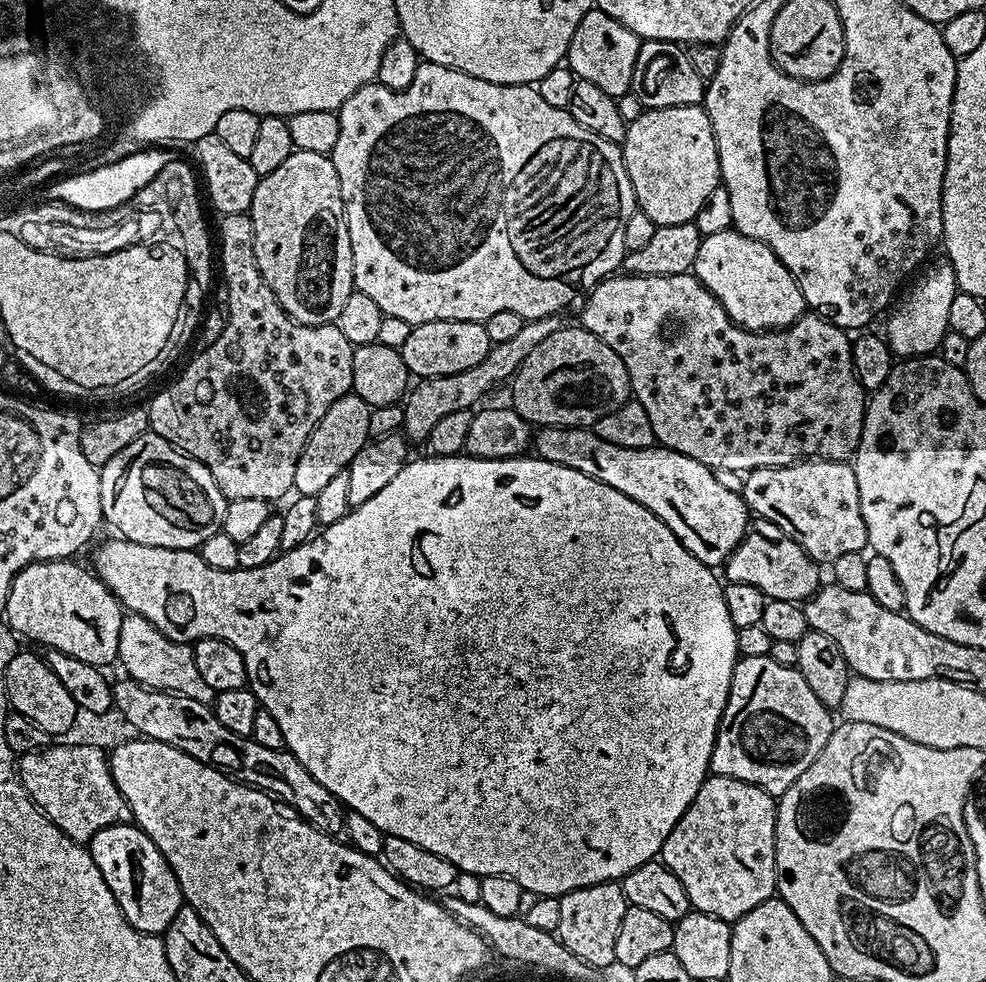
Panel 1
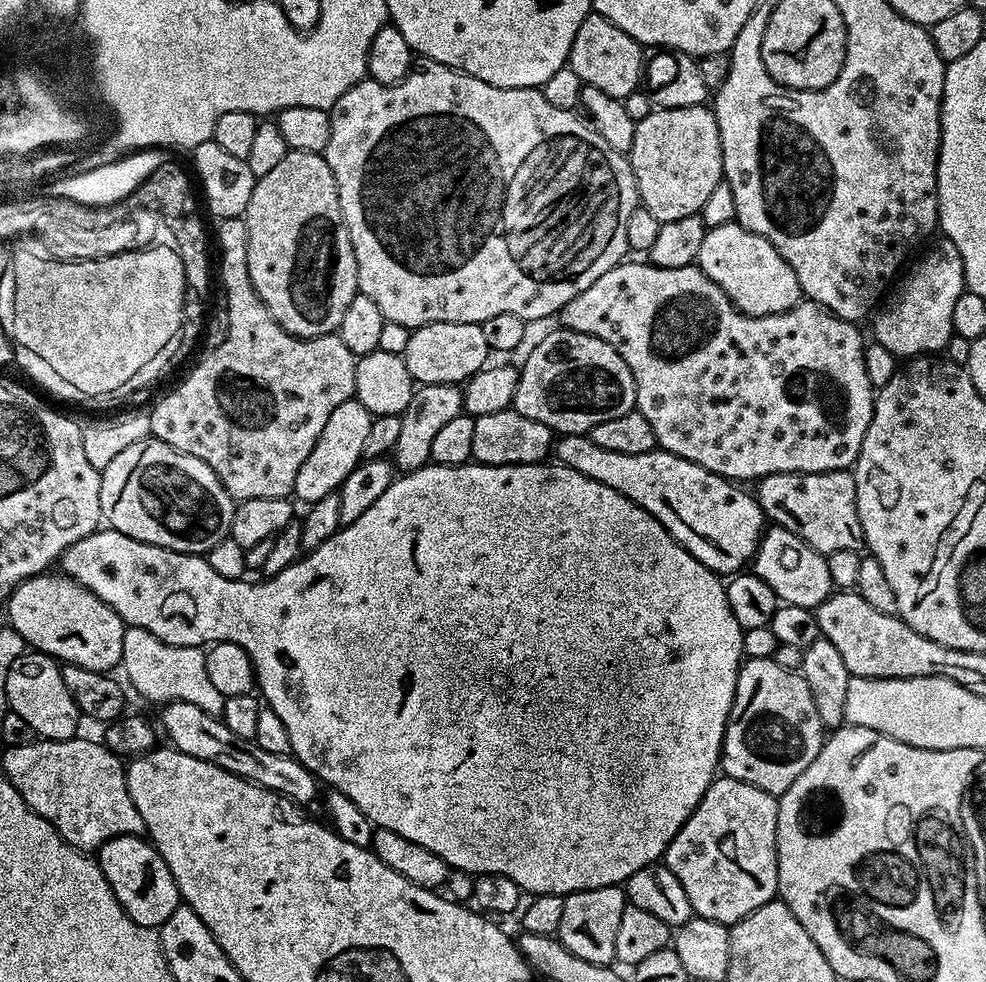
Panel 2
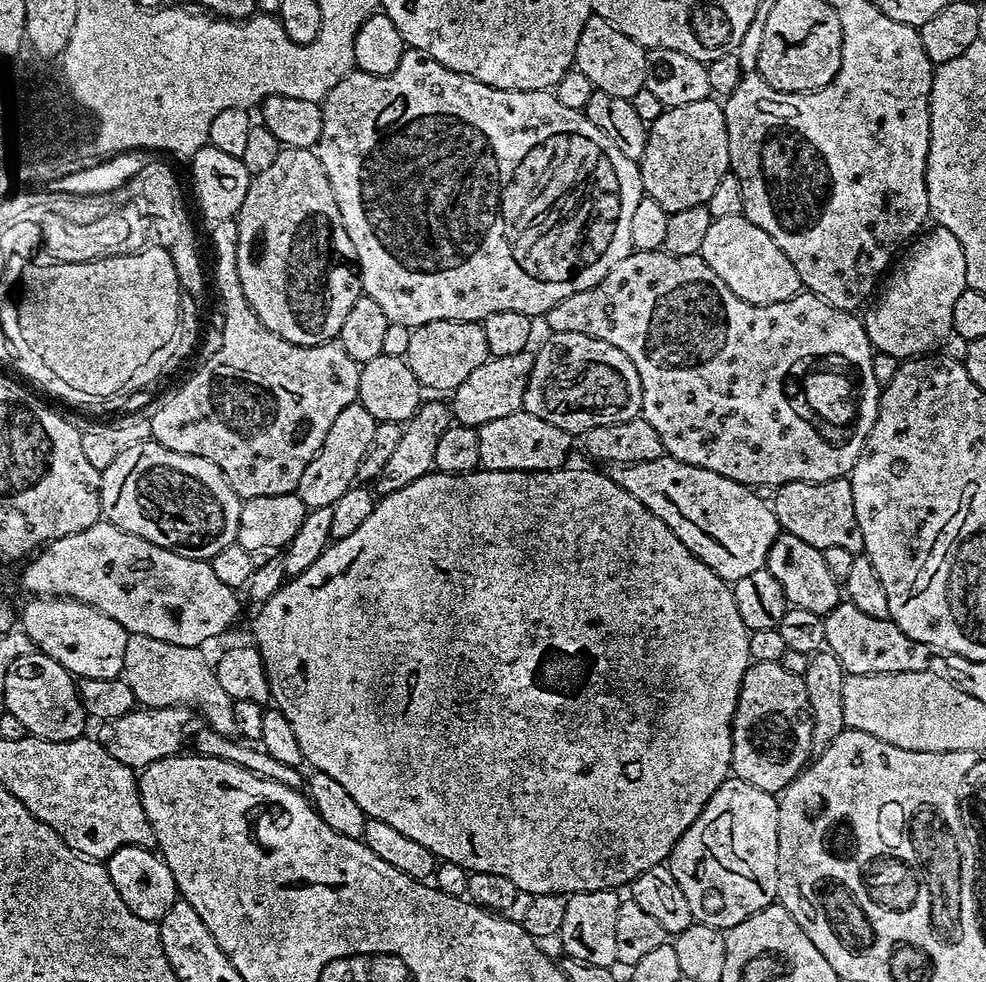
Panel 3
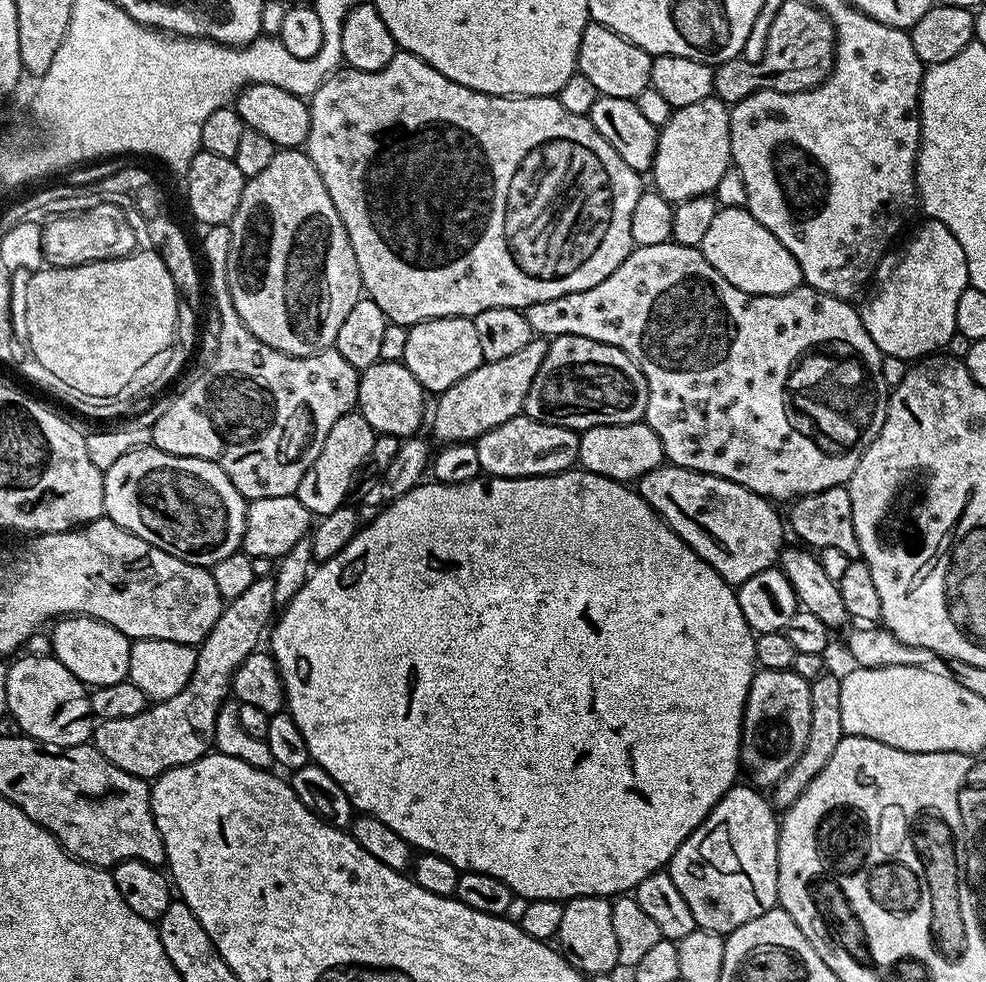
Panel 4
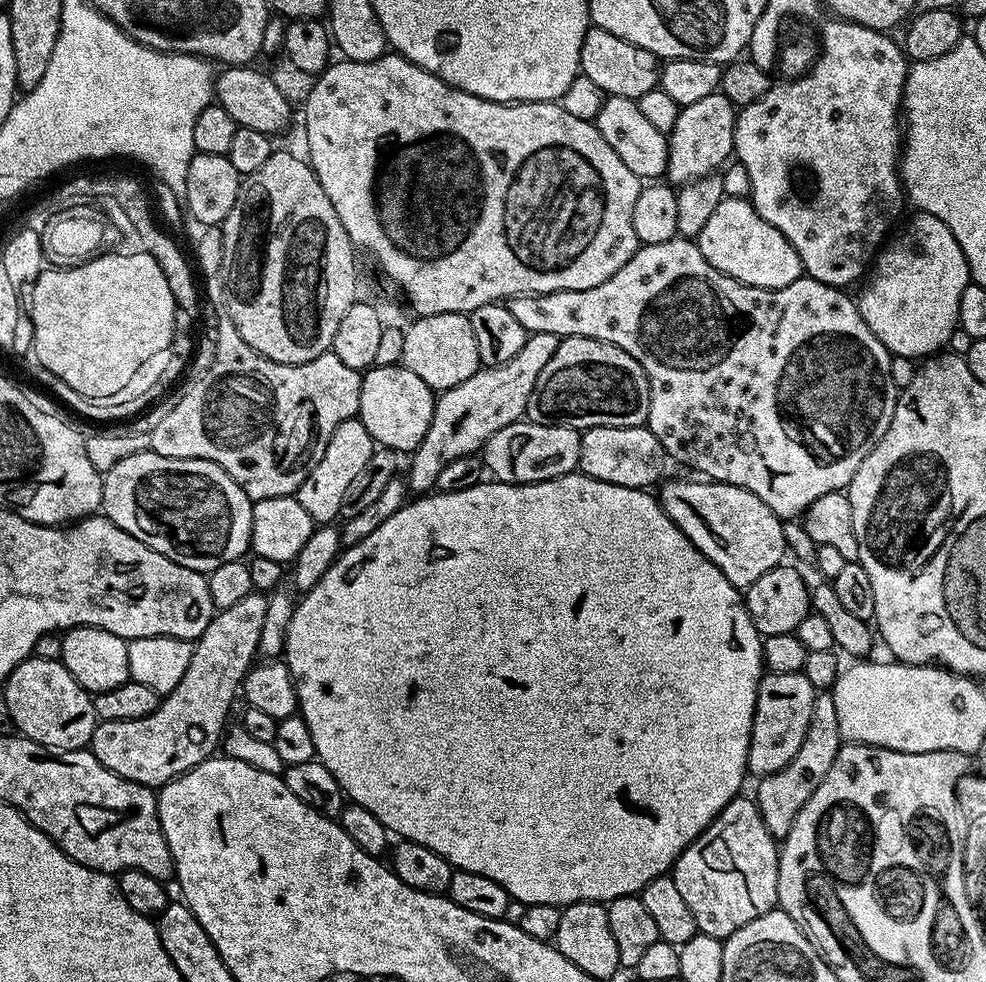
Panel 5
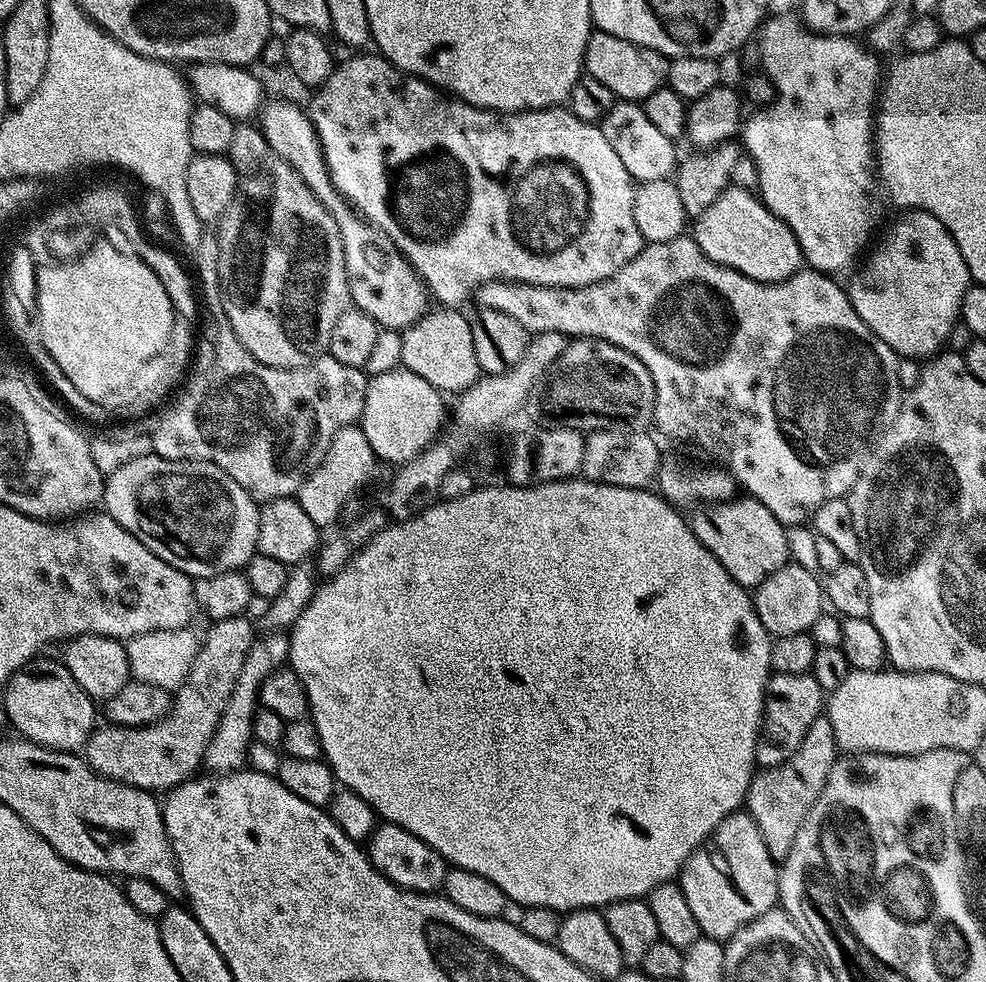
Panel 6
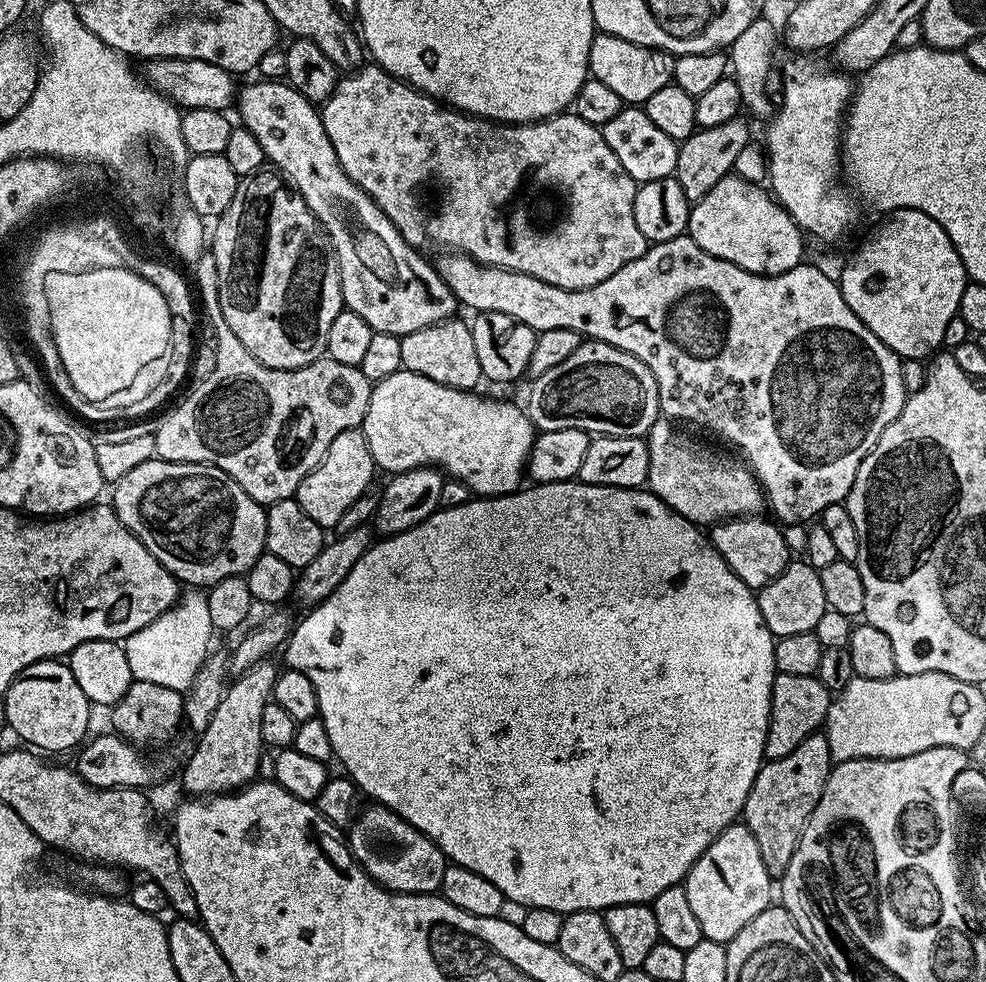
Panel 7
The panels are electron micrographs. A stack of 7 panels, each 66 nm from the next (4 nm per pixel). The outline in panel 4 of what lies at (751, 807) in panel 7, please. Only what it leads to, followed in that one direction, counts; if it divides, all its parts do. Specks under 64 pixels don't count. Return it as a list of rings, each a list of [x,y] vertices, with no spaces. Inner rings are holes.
[[[826,670],[818,678],[810,681],[810,738],[806,738],[806,746],[798,762],[794,762],[794,766],[790,766],[790,770],[786,770],[786,774],[782,774],[780,781],[771,789],[770,803],[773,809],[787,810],[800,797],[802,790],[810,786],[818,770],[822,770],[822,766],[830,762],[838,742],[842,742],[843,737],[840,676],[832,673],[832,670]]]

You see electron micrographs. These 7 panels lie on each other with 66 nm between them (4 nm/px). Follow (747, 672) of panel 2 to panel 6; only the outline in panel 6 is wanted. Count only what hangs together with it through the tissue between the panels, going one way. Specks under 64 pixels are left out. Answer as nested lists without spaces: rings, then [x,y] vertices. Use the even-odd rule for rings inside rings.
[[[777,672],[769,675],[768,688],[764,692],[764,713],[760,723],[760,733],[756,743],[756,763],[760,768],[773,768],[794,750],[798,750],[798,745],[802,743],[802,738],[806,738],[806,730],[810,730],[810,722],[822,714],[822,709],[826,704],[826,693],[820,689],[818,682],[814,682],[811,674],[782,674]]]

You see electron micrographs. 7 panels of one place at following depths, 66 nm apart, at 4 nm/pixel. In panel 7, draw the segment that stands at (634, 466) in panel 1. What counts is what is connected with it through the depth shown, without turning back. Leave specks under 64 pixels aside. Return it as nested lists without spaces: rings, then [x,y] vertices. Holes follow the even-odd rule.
[[[757,514],[725,520],[717,523],[710,532],[713,546],[718,554],[722,554],[722,558],[726,558],[726,566],[730,566],[730,570],[734,570],[734,574],[738,574],[738,578],[742,578],[742,582],[746,582],[746,586],[753,590],[759,590],[774,582],[774,578],[778,578],[778,574],[782,574],[782,570],[790,562],[790,544],[781,525],[771,519],[763,520],[764,518]]]

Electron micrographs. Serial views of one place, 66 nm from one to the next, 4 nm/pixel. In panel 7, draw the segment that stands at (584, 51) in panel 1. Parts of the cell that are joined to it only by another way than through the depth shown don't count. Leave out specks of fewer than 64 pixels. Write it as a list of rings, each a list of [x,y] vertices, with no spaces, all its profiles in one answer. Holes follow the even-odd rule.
[[[597,31],[590,42],[588,71],[591,79],[602,82],[605,86],[610,86],[610,90],[614,90],[614,94],[618,94],[618,98],[622,98],[625,105],[643,106],[655,92],[662,90],[662,86],[673,83],[672,75],[674,74],[675,61],[676,57],[671,52],[663,52],[660,48],[647,48],[641,44],[626,42],[626,38],[618,38],[614,34]]]

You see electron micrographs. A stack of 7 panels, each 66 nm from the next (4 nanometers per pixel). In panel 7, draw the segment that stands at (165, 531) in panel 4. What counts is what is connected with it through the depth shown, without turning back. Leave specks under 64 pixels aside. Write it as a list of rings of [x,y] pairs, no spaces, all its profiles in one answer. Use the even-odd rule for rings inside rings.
[[[155,459],[134,466],[126,478],[115,481],[110,506],[131,532],[184,586],[211,586],[222,578],[244,576],[266,550],[266,508],[259,504],[230,474],[209,464],[179,464]]]

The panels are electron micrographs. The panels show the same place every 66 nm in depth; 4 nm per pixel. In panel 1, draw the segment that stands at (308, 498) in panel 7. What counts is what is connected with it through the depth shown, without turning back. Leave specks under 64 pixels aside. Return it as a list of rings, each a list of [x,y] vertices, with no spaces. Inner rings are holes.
[[[349,394],[338,398],[338,402],[334,402],[330,406],[330,410],[326,410],[326,414],[322,414],[318,426],[314,426],[314,430],[298,458],[298,466],[294,466],[292,486],[299,495],[316,497],[337,474],[347,469],[348,463],[354,458],[354,454],[358,454],[358,450],[362,450],[362,446],[368,443],[370,439],[368,431],[370,430],[371,413],[372,408],[361,396]]]

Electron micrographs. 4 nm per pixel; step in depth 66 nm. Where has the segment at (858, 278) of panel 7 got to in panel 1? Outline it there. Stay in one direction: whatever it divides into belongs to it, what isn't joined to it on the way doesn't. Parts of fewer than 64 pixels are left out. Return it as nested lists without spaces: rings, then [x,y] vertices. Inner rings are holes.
[[[941,262],[937,268],[930,269],[925,276],[919,276],[911,281],[912,289],[908,293],[905,291],[899,297],[900,305],[898,300],[895,307],[887,313],[887,316],[889,315],[888,332],[886,331],[888,346],[900,358],[927,356],[939,349],[942,338],[948,333],[950,302],[954,302],[958,291],[956,275],[951,264],[947,262]]]

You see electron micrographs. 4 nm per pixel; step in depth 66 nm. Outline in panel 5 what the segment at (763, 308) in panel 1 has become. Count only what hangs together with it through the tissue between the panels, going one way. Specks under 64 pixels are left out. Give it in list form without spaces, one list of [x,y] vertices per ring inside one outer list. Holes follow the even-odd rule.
[[[725,196],[722,202],[718,202],[714,214],[710,214],[706,226],[702,226],[698,243],[706,262],[710,262],[710,266],[714,266],[730,278],[750,286],[759,288],[790,286],[790,282],[797,280],[804,272],[802,262],[798,258],[798,250],[794,250],[794,246],[790,246],[790,242],[782,234],[782,230],[770,226],[770,222],[766,222],[766,218],[762,218],[762,214],[758,214],[758,210],[748,198],[739,200],[733,196]]]

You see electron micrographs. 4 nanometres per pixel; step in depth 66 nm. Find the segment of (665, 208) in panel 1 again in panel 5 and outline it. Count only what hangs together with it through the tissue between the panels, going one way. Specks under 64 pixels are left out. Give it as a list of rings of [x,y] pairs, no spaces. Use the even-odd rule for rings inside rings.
[[[719,90],[681,108],[678,122],[674,122],[674,130],[668,136],[667,183],[683,186],[692,180],[713,175],[733,155],[737,115],[738,108]]]

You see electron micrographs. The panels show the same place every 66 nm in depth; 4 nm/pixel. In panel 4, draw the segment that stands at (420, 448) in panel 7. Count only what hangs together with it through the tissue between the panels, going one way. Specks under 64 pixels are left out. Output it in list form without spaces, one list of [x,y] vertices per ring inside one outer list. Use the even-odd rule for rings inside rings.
[[[381,362],[360,372],[358,411],[377,434],[401,438],[417,435],[424,416],[424,399],[426,396],[419,382],[403,362]]]

